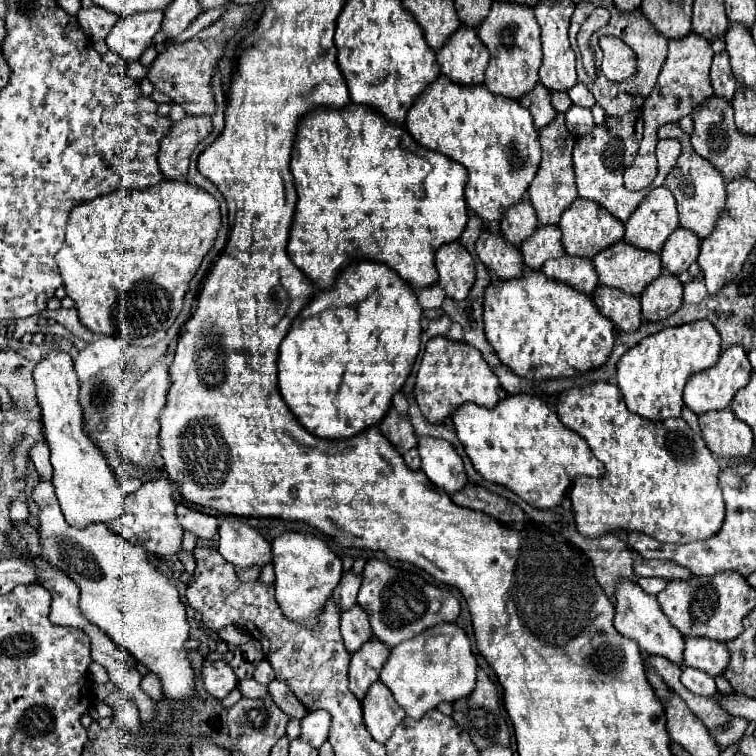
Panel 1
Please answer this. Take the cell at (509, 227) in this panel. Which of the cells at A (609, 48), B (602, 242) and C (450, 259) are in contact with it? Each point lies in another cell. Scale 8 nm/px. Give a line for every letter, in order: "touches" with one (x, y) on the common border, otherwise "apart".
A: apart
B: apart
C: apart

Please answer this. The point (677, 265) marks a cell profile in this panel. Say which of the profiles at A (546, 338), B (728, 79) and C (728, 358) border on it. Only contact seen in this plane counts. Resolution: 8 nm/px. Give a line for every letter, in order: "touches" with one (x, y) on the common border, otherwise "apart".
A: apart
B: apart
C: apart

